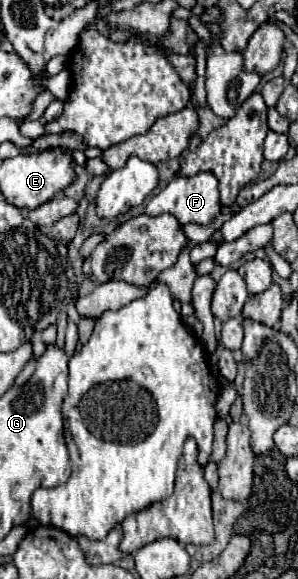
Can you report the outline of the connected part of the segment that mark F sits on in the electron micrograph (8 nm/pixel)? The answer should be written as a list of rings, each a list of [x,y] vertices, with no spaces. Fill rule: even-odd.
[[[198,173],[196,177],[176,177],[168,183],[164,191],[160,191],[156,197],[152,197],[146,205],[146,215],[162,215],[170,213],[174,215],[182,225],[186,223],[200,223],[208,225],[218,213],[222,211],[220,197],[218,197],[218,181],[212,173]]]

